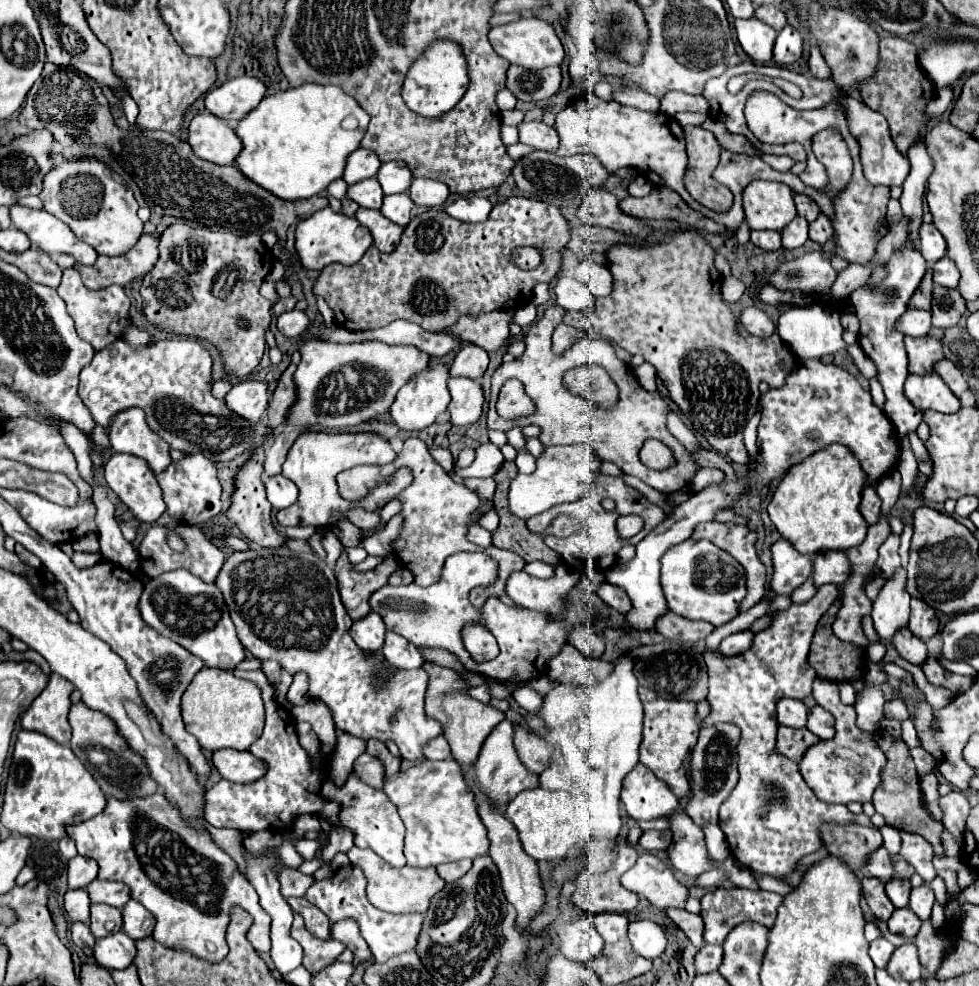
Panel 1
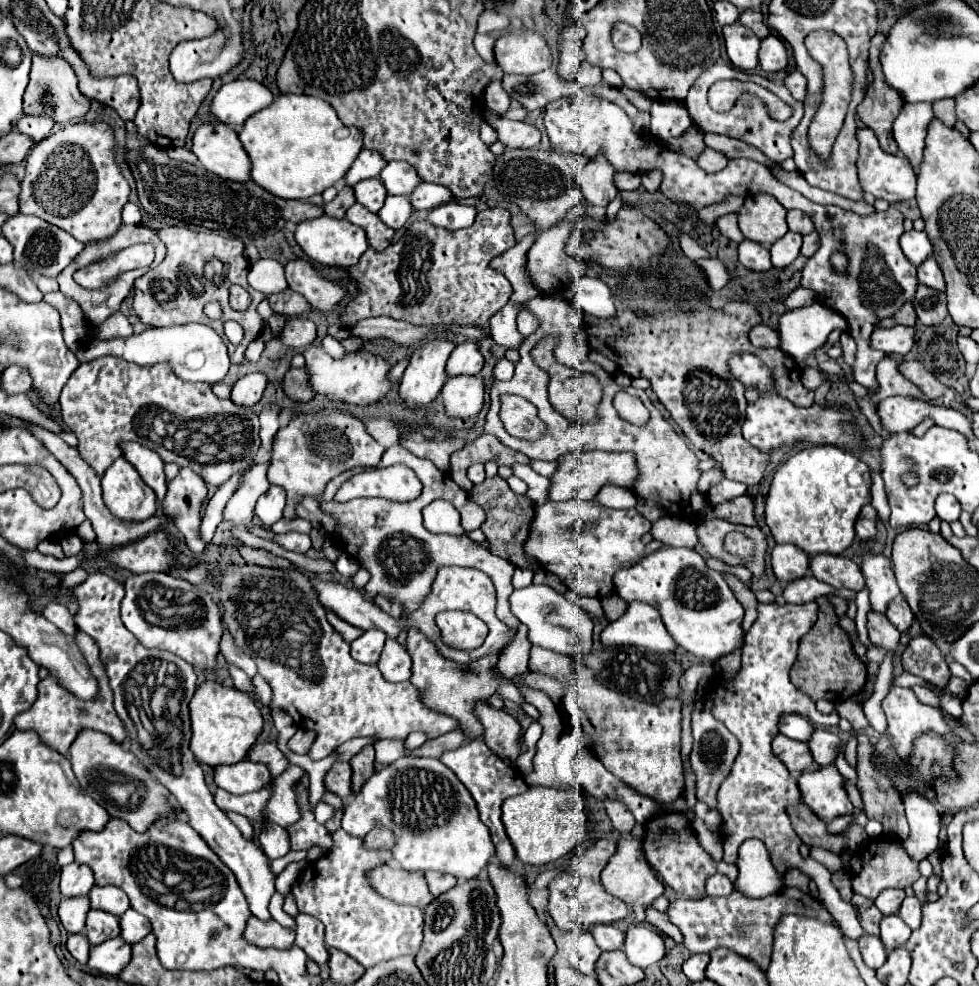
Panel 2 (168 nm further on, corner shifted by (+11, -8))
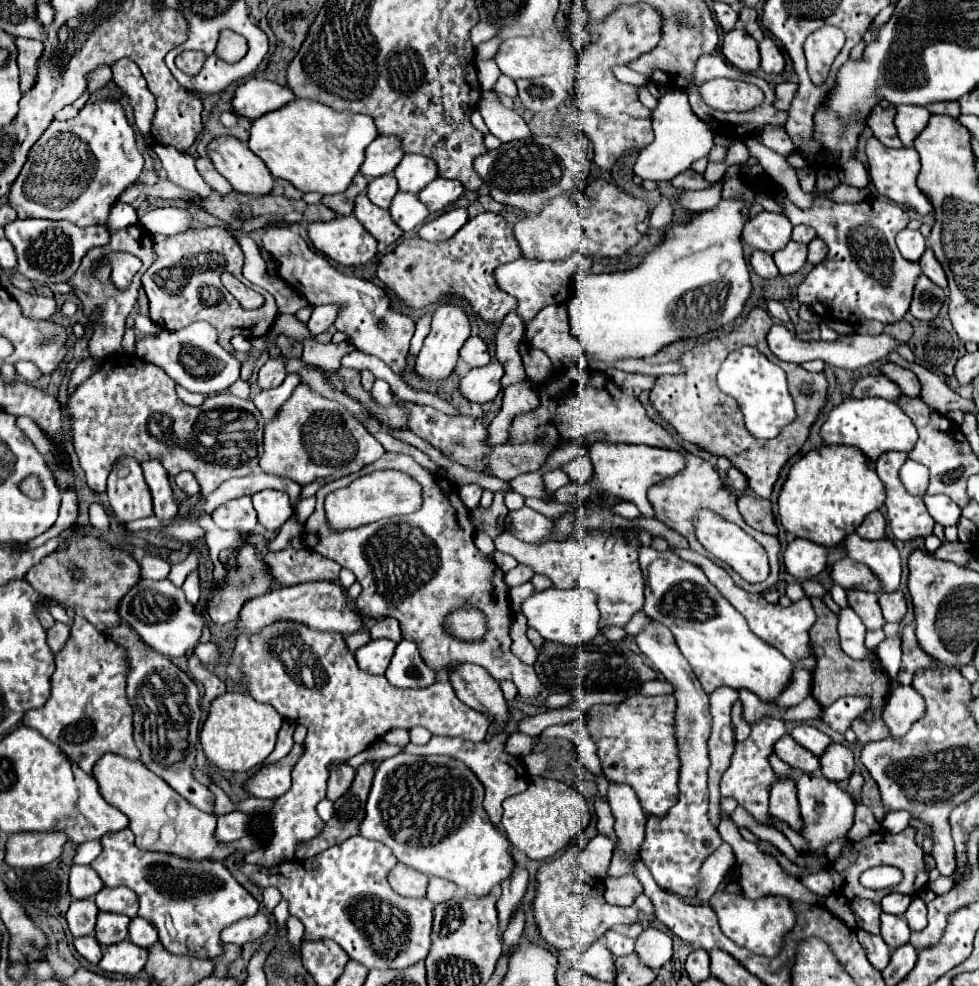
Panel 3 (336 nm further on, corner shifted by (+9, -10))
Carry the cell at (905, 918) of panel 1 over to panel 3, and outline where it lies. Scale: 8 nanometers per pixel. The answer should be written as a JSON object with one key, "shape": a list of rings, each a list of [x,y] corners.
{"shape":[[[881,914],[881,936],[889,948],[899,948],[909,942],[909,926],[903,916]]]}

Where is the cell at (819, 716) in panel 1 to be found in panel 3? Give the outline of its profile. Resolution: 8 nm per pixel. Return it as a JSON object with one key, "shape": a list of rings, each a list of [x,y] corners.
{"shape":[[[831,742],[823,752],[823,756],[819,758],[819,762],[821,762],[821,774],[831,782],[843,782],[855,770],[853,752],[839,742]]]}

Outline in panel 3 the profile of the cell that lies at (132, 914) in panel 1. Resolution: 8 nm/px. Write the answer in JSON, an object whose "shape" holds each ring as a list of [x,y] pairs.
{"shape":[[[141,916],[131,918],[131,922],[129,922],[129,940],[137,946],[149,948],[151,944],[157,942],[157,928]]]}

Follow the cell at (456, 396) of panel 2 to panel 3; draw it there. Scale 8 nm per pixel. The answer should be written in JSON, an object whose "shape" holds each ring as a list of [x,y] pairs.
{"shape":[[[491,362],[483,368],[473,368],[465,378],[459,382],[459,392],[465,400],[483,404],[497,396],[501,390],[501,378],[503,378],[503,366],[499,362]]]}

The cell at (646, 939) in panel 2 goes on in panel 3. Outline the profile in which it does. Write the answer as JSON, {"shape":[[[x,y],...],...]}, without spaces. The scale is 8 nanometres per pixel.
{"shape":[[[647,928],[639,934],[635,942],[635,952],[643,960],[643,964],[647,964],[651,970],[659,970],[671,958],[673,942],[667,934],[655,928]]]}

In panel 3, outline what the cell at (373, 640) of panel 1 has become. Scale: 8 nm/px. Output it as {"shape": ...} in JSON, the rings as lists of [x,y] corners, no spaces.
{"shape":[[[385,638],[371,640],[369,644],[361,646],[355,652],[355,660],[361,670],[365,670],[369,674],[383,674],[391,662],[395,646],[397,646],[395,642],[385,640]]]}

